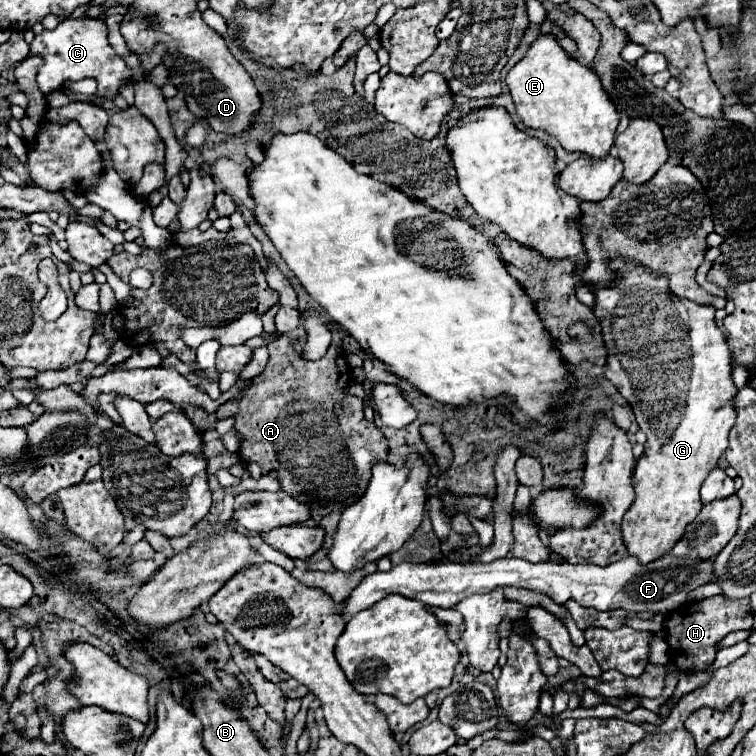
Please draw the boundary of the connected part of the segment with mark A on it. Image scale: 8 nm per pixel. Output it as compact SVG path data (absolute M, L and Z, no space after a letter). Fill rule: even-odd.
M333 328L333 342L329 352L317 360L307 362L301 358L301 350L293 344L295 334L281 334L275 342L269 344L269 364L263 374L251 380L245 396L241 400L231 400L223 404L215 414L217 418L235 418L235 430L241 434L239 456L243 462L257 462L263 474L277 472L281 490L309 504L311 518L317 522L333 510L343 510L345 506L357 502L371 480L371 468L377 462L387 462L389 444L383 432L367 422L363 416L363 398L345 394L351 382L351 368L343 360L343 338L337 328ZM335 404L341 404L341 410L335 412Z

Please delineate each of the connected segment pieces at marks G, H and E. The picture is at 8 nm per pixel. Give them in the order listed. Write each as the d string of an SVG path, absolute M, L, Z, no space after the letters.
M615 258L609 264L617 274L617 282L605 288L591 288L595 294L595 318L601 324L607 348L603 374L629 402L639 428L647 434L645 454L637 460L633 472L633 488L637 496L623 518L621 532L629 554L637 556L641 564L649 564L671 552L673 544L685 534L687 524L699 514L703 506L699 488L725 452L729 430L735 424L737 412L733 396L737 394L737 388L731 378L733 364L727 338L717 328L715 308L711 304L703 306L693 300L671 298L669 278L665 274L655 274L651 268L643 268L637 260Z
M711 596L695 602L685 602L667 618L667 642L675 652L673 664L681 672L705 670L713 662L713 650L719 640L735 630L751 630L751 606L745 600L729 600L725 596Z
M539 36L527 56L509 70L505 82L511 90L517 116L525 126L549 132L559 140L565 152L579 152L589 160L599 160L609 154L619 126L617 108L613 108L599 76L569 58L553 36Z

